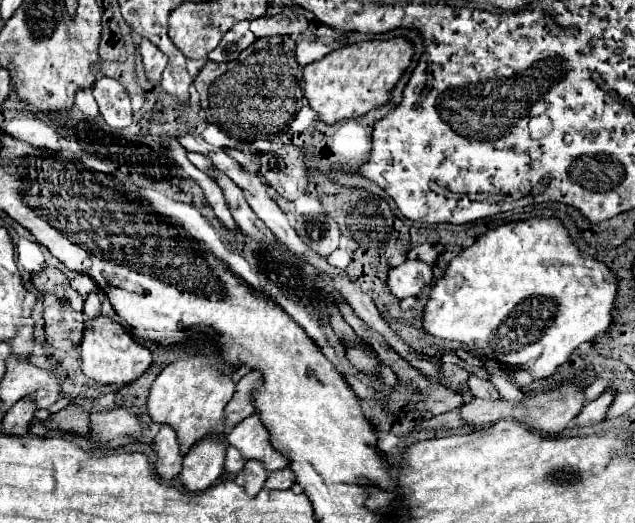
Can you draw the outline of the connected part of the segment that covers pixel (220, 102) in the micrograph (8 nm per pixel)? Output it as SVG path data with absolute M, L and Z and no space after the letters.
M271 36L267 40L255 40L235 62L217 64L207 62L205 68L195 78L195 88L201 98L201 108L209 122L217 124L225 134L237 138L237 140L255 140L257 134L261 136L273 136L279 134L283 128L289 126L289 122L295 118L295 114L301 110L303 90L301 90L301 72L303 68L295 60L295 42L289 36Z

